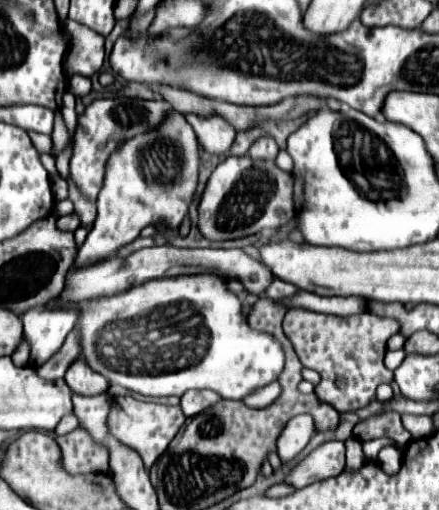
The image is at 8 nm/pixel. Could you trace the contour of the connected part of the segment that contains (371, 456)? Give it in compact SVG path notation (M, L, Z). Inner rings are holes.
M379 437L379 439L362 442L362 449L366 460L377 461L377 453L383 447L387 447L387 445L395 445L395 441L393 439L387 439L387 437Z

